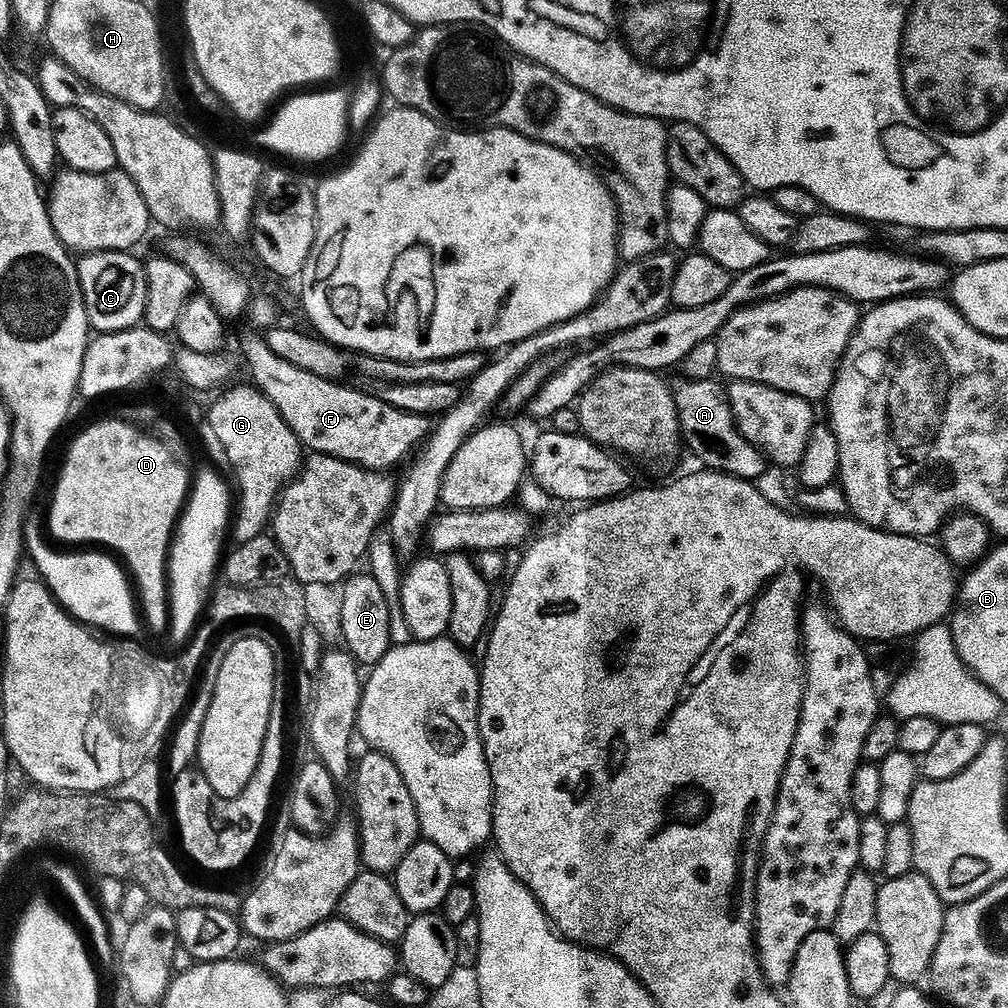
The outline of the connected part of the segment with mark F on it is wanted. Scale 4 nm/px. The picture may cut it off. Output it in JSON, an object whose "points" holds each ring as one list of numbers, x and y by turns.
{"points":[[263,335,246,337,238,348,243,355,247,374,249,372,252,375,251,383,259,388,266,398,270,398,270,402,274,402,286,426,294,430,301,445,309,453,333,456,339,460,357,464,359,468,368,468,371,472,387,473,392,470,388,468,394,467,395,464,402,463,403,465,409,459,408,454,412,448,419,449,430,435,429,417,398,410,380,399,379,395,367,396,356,388,347,388,347,383,318,378,318,374,310,374,310,370,298,370,298,366,290,366,286,358,278,358,278,354,270,350]]}

